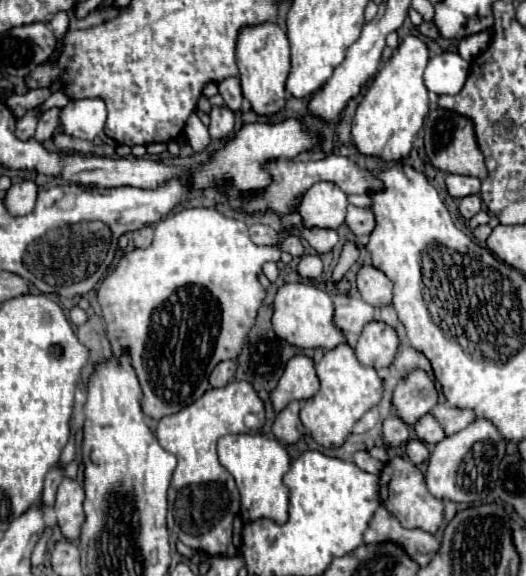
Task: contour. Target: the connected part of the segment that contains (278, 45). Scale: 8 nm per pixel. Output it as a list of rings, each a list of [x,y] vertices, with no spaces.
[[[276,23],[242,27],[236,39],[236,63],[240,69],[242,93],[260,115],[274,115],[284,107],[284,83],[290,73],[290,45],[286,33]]]

